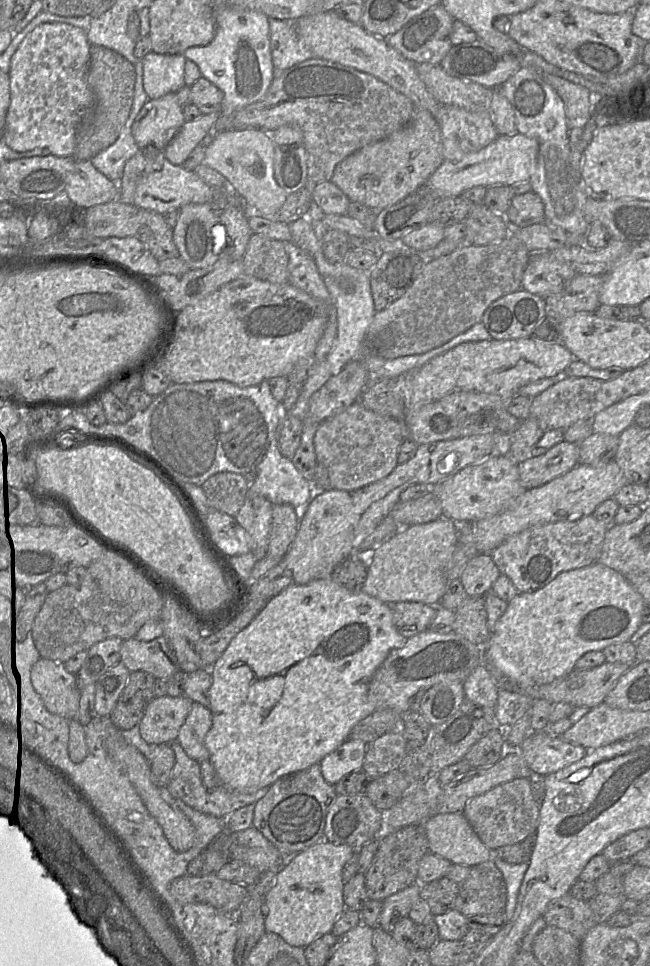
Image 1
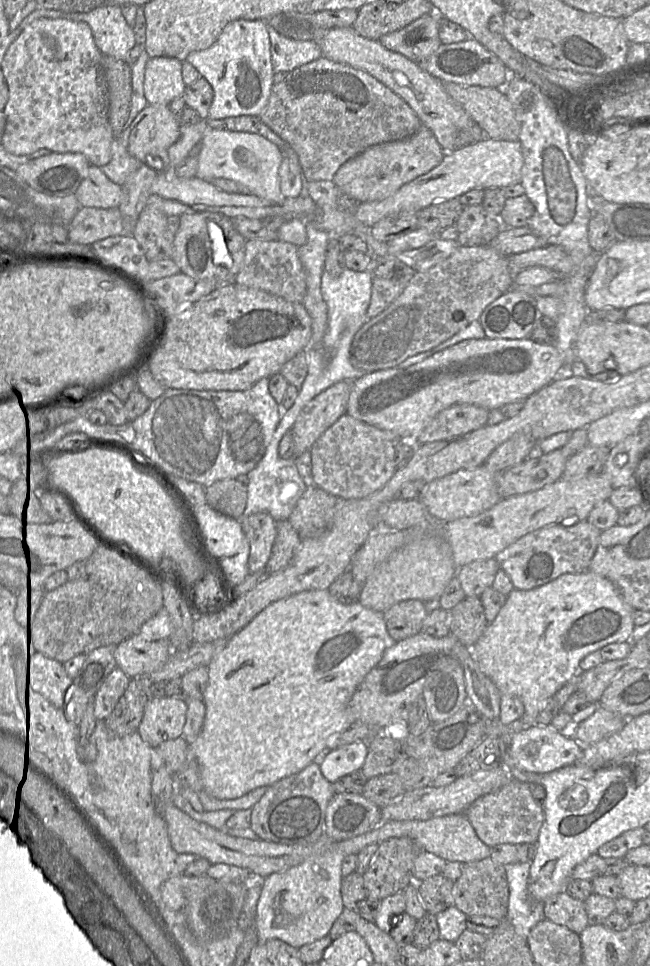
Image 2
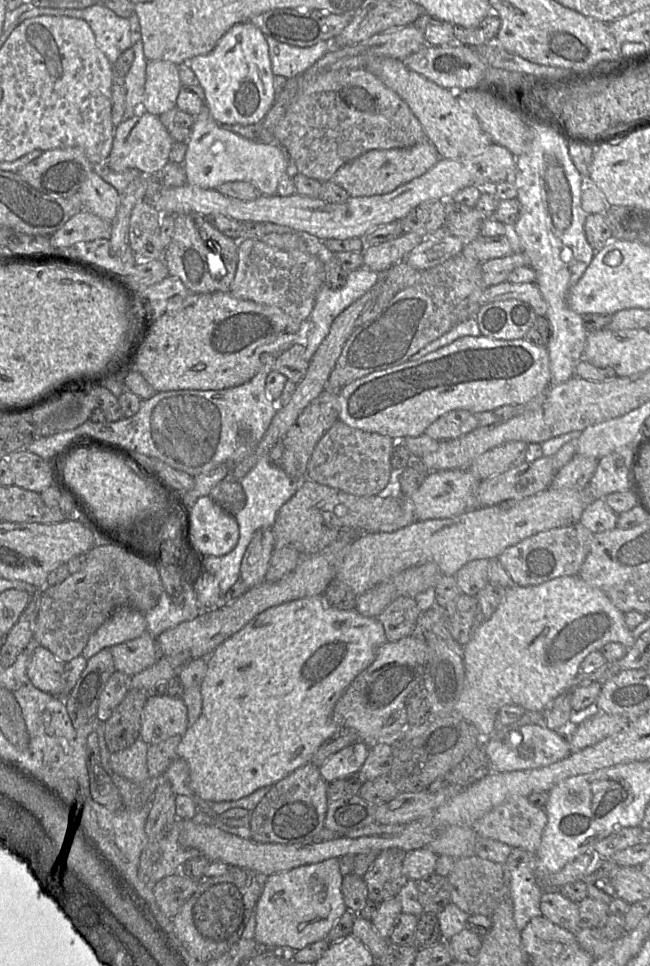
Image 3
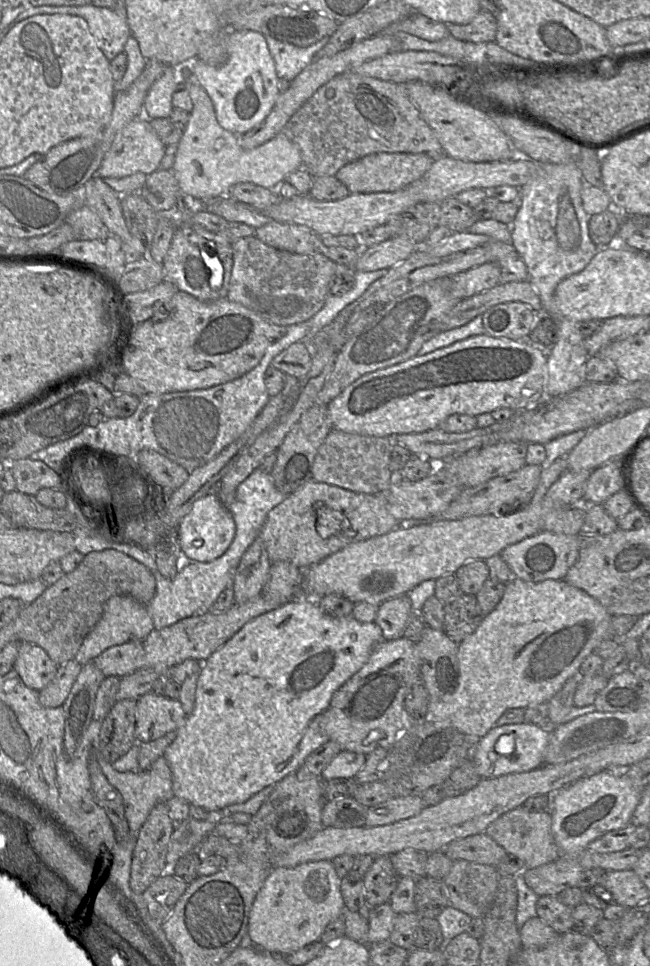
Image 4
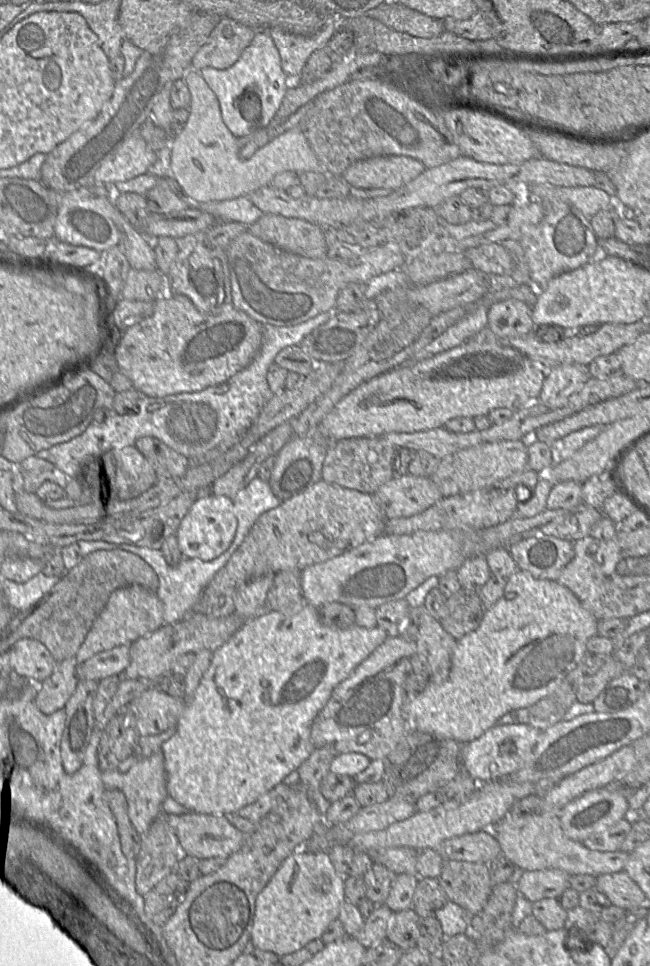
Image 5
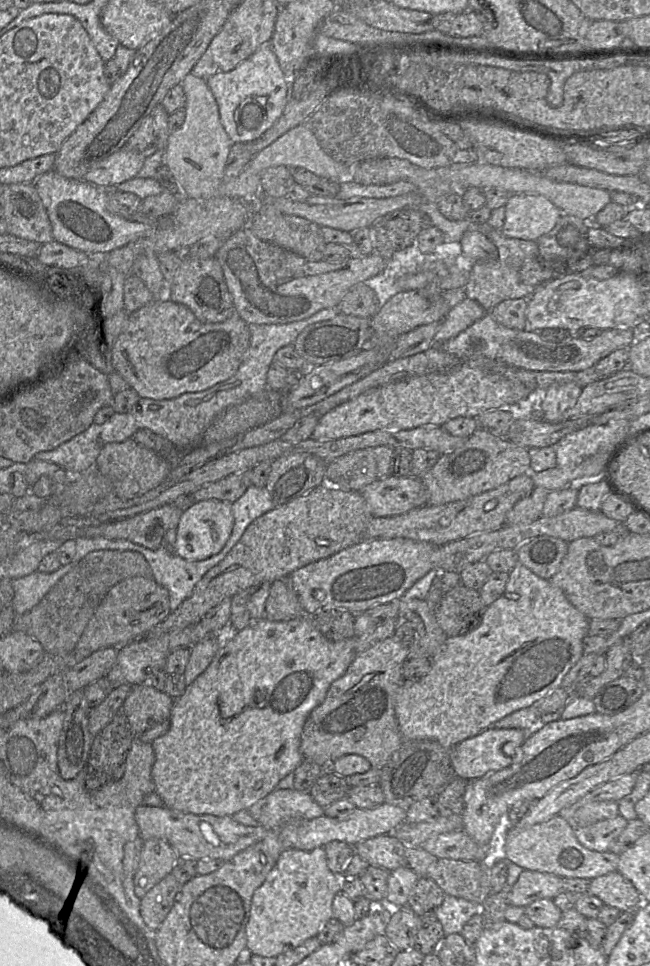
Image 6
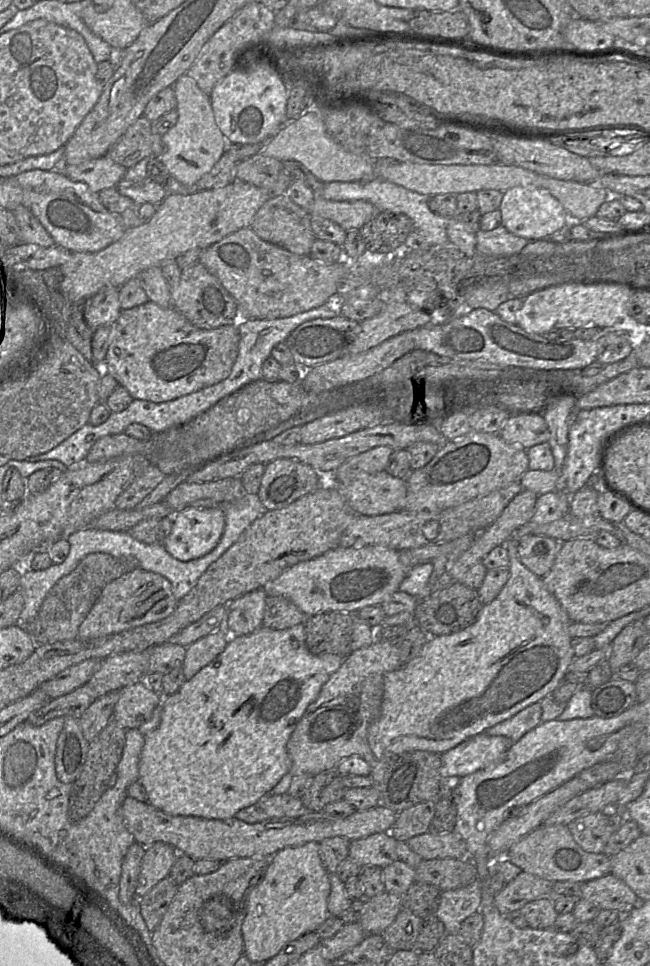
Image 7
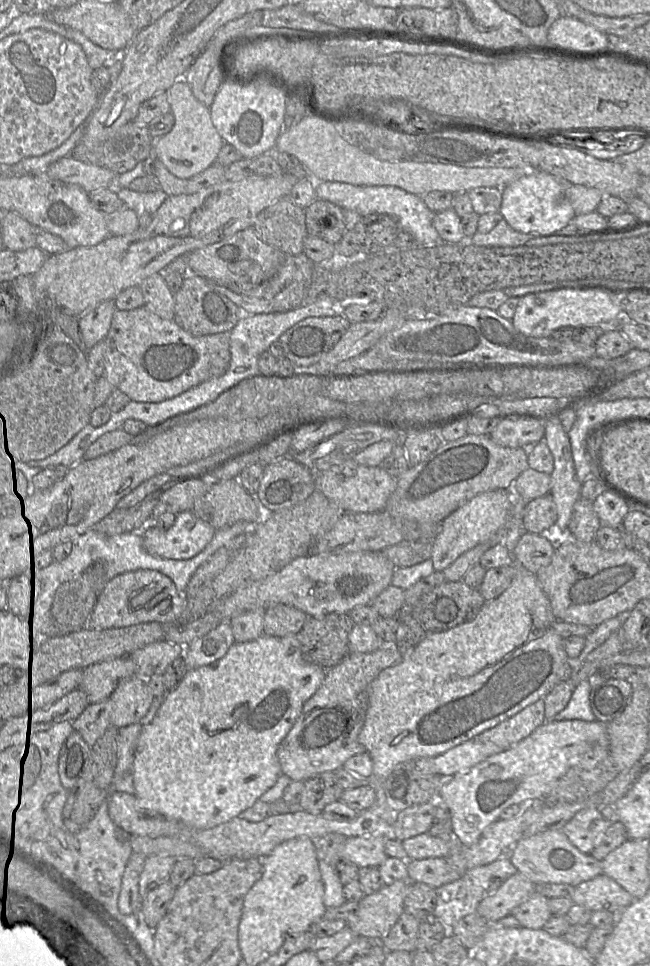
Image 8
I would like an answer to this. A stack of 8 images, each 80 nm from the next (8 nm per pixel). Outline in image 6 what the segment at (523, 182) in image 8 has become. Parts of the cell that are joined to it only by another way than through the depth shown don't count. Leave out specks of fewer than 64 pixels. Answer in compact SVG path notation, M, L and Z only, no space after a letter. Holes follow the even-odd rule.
M529 193L511 194L505 209L502 234L531 241L551 231L562 214L545 196Z

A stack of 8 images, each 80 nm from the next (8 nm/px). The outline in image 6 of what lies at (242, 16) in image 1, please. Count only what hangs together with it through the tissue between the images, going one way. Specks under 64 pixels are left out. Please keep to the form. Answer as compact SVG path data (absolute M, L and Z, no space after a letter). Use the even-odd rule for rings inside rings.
M269 43L262 44L233 70L206 79L219 110L220 122L235 142L250 142L267 131L281 116L290 98L290 87Z

